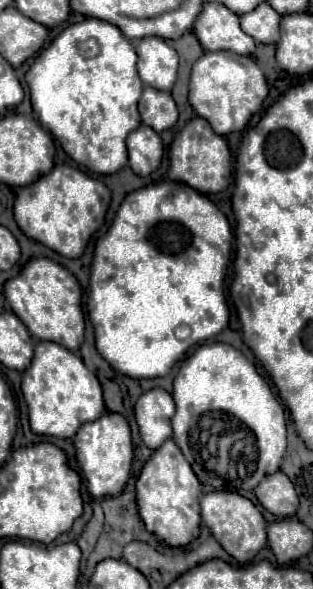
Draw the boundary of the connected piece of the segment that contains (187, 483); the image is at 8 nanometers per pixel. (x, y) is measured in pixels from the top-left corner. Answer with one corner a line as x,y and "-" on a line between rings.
168,438
158,450
152,452
136,480
138,516
144,522
146,530
152,532
162,544
170,548
188,546
192,540
200,536
200,492
202,484
196,478
192,466
186,462
176,442

